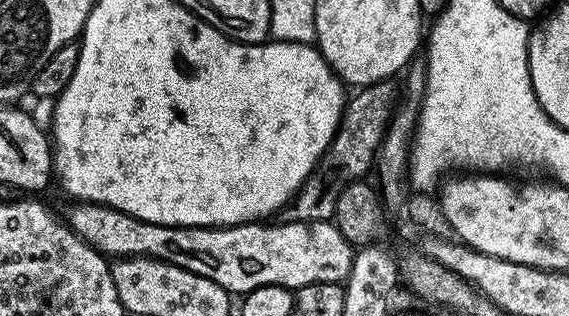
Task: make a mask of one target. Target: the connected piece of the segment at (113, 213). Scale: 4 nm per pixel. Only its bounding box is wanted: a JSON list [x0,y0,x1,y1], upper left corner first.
[67,203,355,297]

